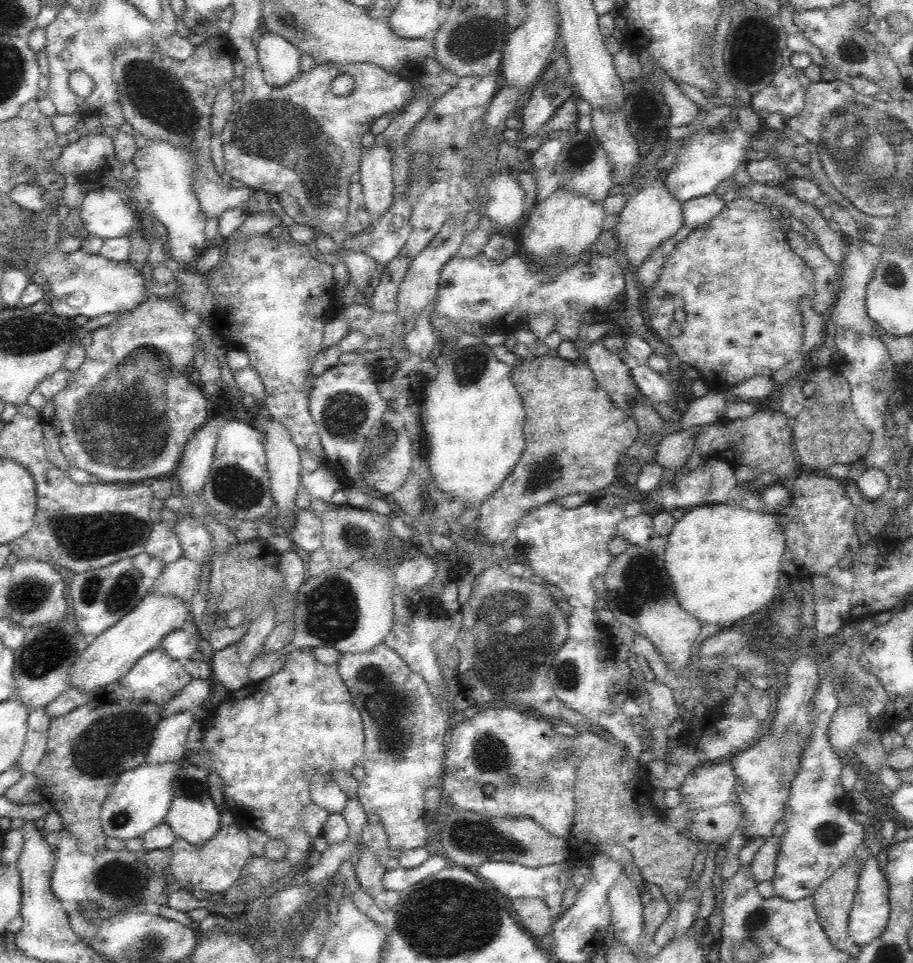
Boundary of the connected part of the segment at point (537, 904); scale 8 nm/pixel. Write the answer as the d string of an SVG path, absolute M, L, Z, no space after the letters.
M515 898L512 908L518 914L518 920L524 930L530 930L532 936L544 936L554 923L550 909L541 898Z

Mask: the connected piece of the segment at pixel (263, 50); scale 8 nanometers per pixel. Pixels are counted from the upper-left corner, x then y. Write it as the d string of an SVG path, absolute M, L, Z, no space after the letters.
M268 33L257 46L259 66L263 70L263 78L272 87L285 87L293 82L300 74L300 56L303 52L295 44L288 42L283 36Z

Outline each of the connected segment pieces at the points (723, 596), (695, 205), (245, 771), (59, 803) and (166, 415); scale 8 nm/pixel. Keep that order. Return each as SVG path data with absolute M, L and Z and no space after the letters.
M708 504L689 508L665 537L665 568L680 606L702 624L730 626L768 605L782 578L780 560L786 550L784 531L775 515L761 509L730 504Z
M715 193L699 196L681 203L684 227L692 230L707 224L725 207L722 196Z
M296 650L291 652L289 655L286 655L286 662L284 662L284 668L280 669L276 674L266 677L261 681L256 683L248 682L244 688L238 691L230 691L226 694L226 698L213 708L208 711L208 716L202 718L199 716L201 726L204 728L203 736L201 742L202 746L198 750L188 750L188 760L198 768L205 770L208 774L209 772L214 772L220 780L222 780L222 792L224 799L225 810L229 811L230 814L235 818L234 822L238 824L240 830L245 827L254 827L267 832L272 839L284 839L289 845L288 855L286 858L292 861L292 865L296 866L294 873L291 877L291 883L288 883L282 891L278 893L272 893L271 891L265 896L266 904L268 905L268 912L270 916L270 921L268 922L268 927L270 928L270 933L281 932L285 925L288 923L288 920L292 918L292 914L298 909L302 908L306 900L310 899L315 895L317 888L314 887L308 880L303 878L303 872L307 868L306 862L308 855L313 850L313 838L308 836L301 829L301 812L303 808L311 801L311 775L312 771L326 771L332 773L334 771L351 771L355 767L355 764L362 762L364 756L364 747L365 747L365 734L363 731L364 725L362 722L362 717L360 711L356 709L356 706L352 703L352 696L349 694L348 687L345 685L345 682L341 679L339 675L337 665L326 665L316 659L312 654L311 650Z
M96 694L91 702L51 720L46 754L33 773L45 803L52 804L60 814L63 828L74 836L80 851L96 854L107 850L107 836L99 817L102 803L120 773L144 762L152 730L162 719L160 706L154 702L110 700Z
M151 297L80 338L85 361L70 373L64 390L51 399L55 411L50 425L70 467L82 468L105 483L140 483L170 474L177 466L189 437L208 421L201 385L192 386L183 375L200 344L195 328L184 320L185 311L176 299Z

